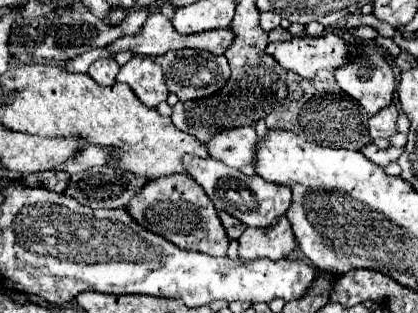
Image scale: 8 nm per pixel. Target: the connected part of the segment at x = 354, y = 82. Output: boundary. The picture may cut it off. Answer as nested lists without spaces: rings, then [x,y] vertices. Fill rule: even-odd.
[[[344,35],[344,37],[352,47],[352,61],[348,65],[336,69],[336,83],[342,87],[344,93],[348,93],[352,99],[356,99],[368,111],[368,115],[376,115],[380,109],[390,105],[392,99],[394,99],[396,79],[394,79],[392,67],[386,61],[384,51],[376,51],[370,43],[362,41],[362,39],[354,39],[350,35]],[[364,63],[382,63],[382,69],[366,69]]]

